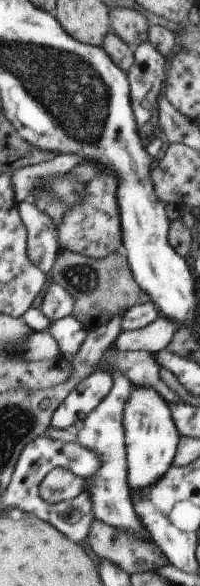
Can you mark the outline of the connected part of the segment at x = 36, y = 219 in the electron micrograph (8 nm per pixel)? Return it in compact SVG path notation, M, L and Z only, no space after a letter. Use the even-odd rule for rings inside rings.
M22 202L19 207L21 218L29 230L29 258L42 273L48 273L60 252L56 226L50 217L36 210L34 203Z

